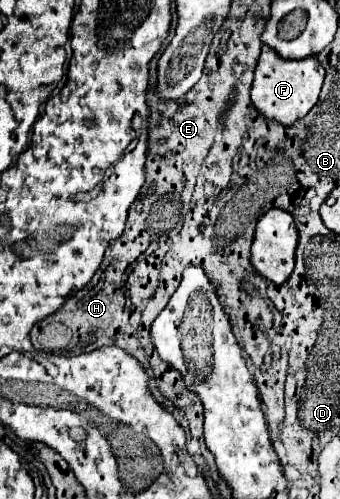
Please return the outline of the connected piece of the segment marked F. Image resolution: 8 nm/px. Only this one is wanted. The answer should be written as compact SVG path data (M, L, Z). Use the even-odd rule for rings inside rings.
M262 47L262 55L258 59L250 89L252 105L264 119L278 121L282 127L290 127L296 121L304 119L308 111L318 103L322 81L324 81L324 69L320 67L316 57L306 57L300 61L280 59L276 51L272 51L270 47Z

